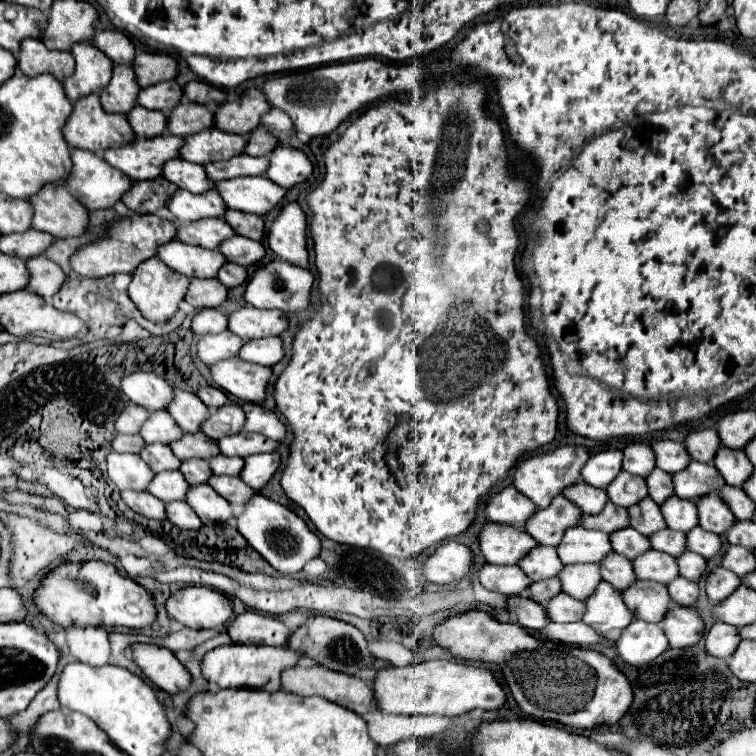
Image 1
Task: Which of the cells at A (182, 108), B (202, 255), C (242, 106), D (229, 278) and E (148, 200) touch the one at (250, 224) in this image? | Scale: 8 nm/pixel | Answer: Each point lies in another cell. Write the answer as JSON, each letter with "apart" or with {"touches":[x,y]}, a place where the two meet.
{"A":"apart","B":"apart","C":"apart","D":"apart","E":"apart"}

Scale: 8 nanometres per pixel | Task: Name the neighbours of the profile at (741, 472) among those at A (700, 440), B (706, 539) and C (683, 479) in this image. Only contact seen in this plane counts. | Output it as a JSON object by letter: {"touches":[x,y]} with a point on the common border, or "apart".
{"A":{"touches":[715,454]},"B":"apart","C":{"touches":[718,472]}}

